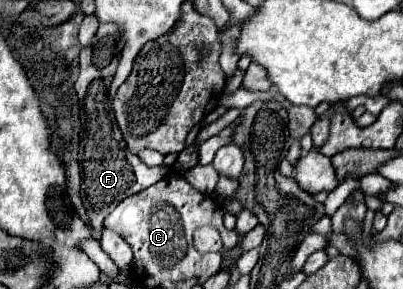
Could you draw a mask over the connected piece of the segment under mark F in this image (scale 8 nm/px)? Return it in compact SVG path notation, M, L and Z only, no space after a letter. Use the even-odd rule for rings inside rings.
M102 23L96 35L92 37L90 45L80 51L80 77L74 85L80 99L80 123L82 123L80 157L78 157L80 177L82 177L80 197L84 201L84 207L90 217L90 227L96 237L104 231L104 219L124 197L130 197L158 183L168 171L166 167L148 167L140 161L138 155L126 151L126 143L122 139L108 97L108 89L118 65L118 53L122 53L122 35L118 31L118 25Z

